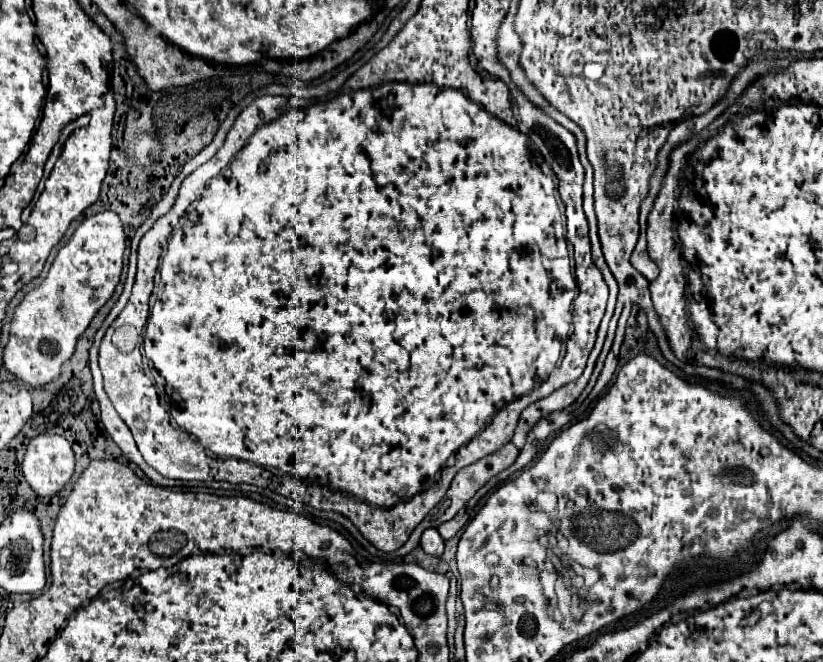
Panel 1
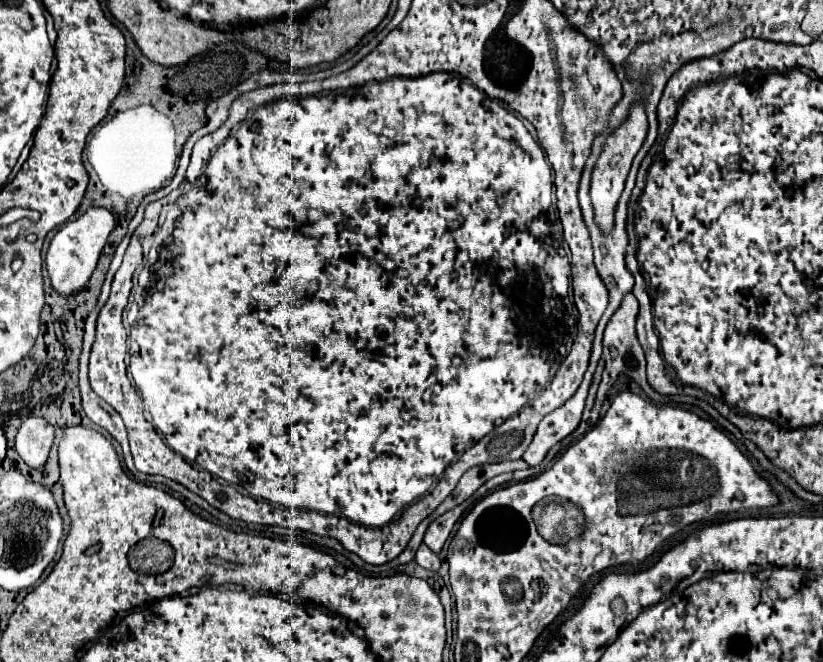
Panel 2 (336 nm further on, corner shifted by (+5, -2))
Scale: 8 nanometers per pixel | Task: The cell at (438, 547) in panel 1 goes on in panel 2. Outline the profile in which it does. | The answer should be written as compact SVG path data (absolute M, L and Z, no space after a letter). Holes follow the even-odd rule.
M421 544L421 546L419 546L417 556L415 556L415 562L417 562L419 566L427 568L427 570L433 570L433 572L437 572L437 570L439 570L439 566L441 566L439 556L437 556L435 552L431 552L425 544Z

